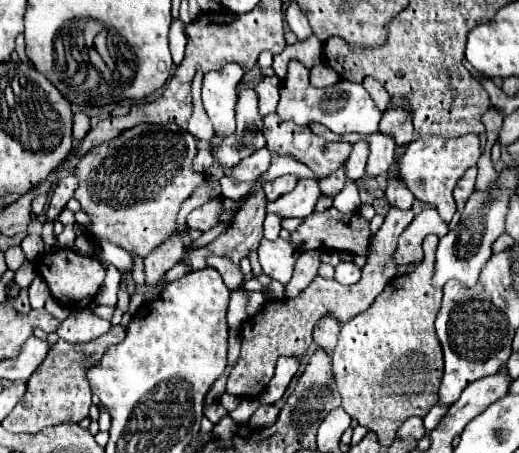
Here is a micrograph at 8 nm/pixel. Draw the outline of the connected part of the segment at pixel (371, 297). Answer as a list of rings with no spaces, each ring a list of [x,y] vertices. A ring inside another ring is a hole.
[[[389,205],[381,229],[371,239],[367,263],[361,269],[359,283],[345,287],[333,279],[323,279],[317,275],[311,281],[311,285],[295,299],[271,299],[263,305],[263,309],[259,311],[259,315],[255,315],[255,319],[247,319],[241,325],[241,355],[229,373],[227,391],[237,397],[247,395],[247,399],[259,397],[269,385],[275,371],[275,363],[281,355],[297,359],[307,355],[307,349],[313,341],[311,339],[313,327],[319,323],[323,315],[333,315],[337,321],[343,323],[347,319],[353,319],[357,313],[365,311],[375,301],[375,297],[385,289],[385,285],[395,277],[395,263],[391,263],[391,255],[395,253],[397,237],[403,233],[403,227],[407,227],[407,223],[411,223],[413,217],[415,217],[413,209],[399,209]]]

